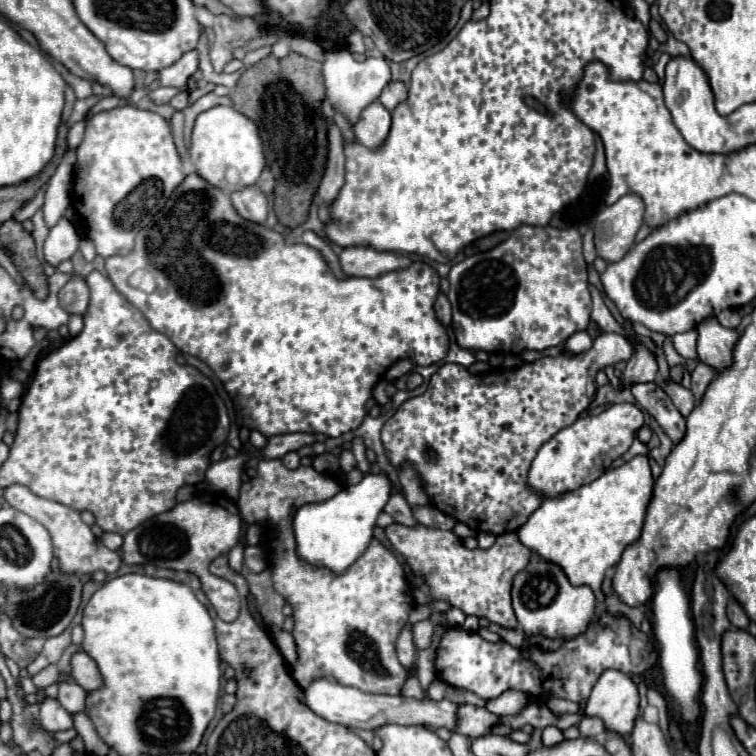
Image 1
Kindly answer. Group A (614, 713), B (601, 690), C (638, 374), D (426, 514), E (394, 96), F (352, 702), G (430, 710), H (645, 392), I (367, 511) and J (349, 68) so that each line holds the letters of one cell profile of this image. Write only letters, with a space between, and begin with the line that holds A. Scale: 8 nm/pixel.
A B
C
D
E
F G
H
I
J

